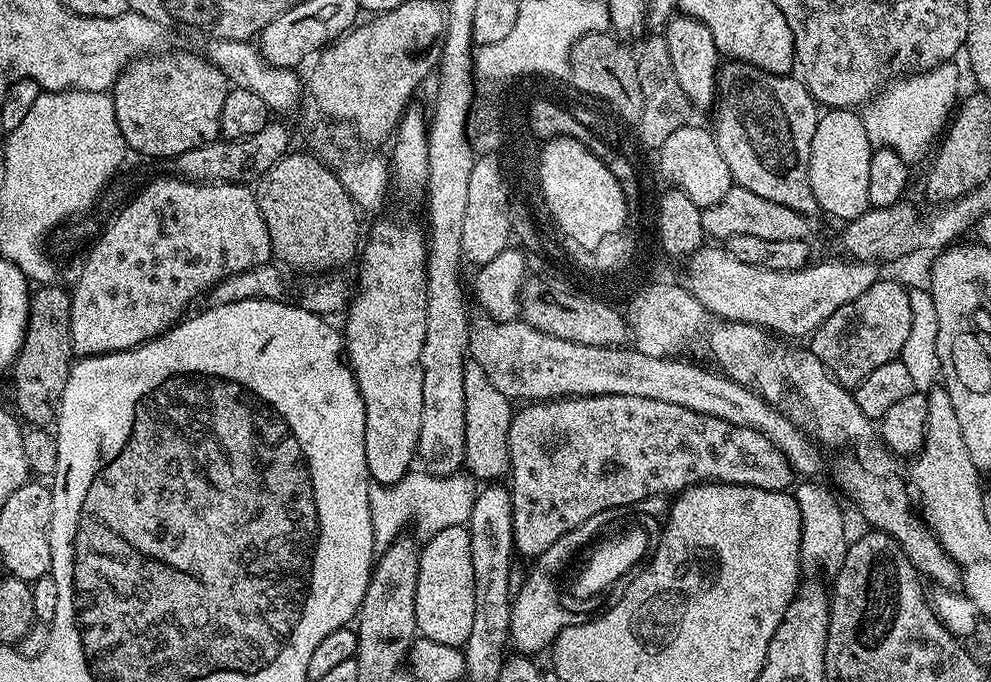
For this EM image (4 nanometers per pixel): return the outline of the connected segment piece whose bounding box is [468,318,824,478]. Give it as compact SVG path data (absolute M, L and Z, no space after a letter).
M520 318L483 319L471 325L468 351L474 362L478 362L485 370L495 389L512 402L543 402L573 396L614 394L654 398L654 402L686 406L686 410L722 418L734 426L758 430L758 434L774 442L776 449L790 462L797 477L816 478L824 468L824 460L812 446L813 441L779 407L767 404L757 392L734 382L719 370L691 364L688 358L647 356L626 347L603 348L566 342L566 338L554 338L525 324Z

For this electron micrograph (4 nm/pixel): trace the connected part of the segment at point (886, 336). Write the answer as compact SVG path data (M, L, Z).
M878 278L870 290L858 294L854 302L838 306L838 310L834 310L834 314L830 314L822 326L814 329L810 337L810 351L838 383L854 390L863 380L870 378L870 373L878 370L878 366L886 366L886 362L899 357L909 334L908 288L896 280Z

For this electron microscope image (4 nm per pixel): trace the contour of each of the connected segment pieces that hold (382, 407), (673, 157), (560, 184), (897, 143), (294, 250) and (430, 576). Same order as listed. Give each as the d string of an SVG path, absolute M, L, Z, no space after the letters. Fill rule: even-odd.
M380 220L366 240L367 236L359 261L360 293L357 291L351 297L346 309L342 339L366 410L364 445L368 475L383 486L398 482L410 471L420 447L420 355L426 342L428 246L425 229L408 220Z
M695 122L683 124L666 142L662 142L658 149L660 155L660 172L669 181L671 187L682 190L694 206L702 210L720 204L722 198L732 187L734 181L730 174L730 166L726 166L726 158L722 158L722 150L718 150L718 142L711 131L699 128Z
M556 136L543 141L540 161L535 165L544 184L544 197L552 204L556 220L584 244L596 244L604 232L625 227L629 201L625 200L619 182L593 154L585 141L574 136Z
M949 62L928 72L909 74L889 84L863 105L862 119L873 146L894 150L909 162L920 160L924 155L927 157L941 139L958 104L956 95L960 92L960 72L954 65Z
M289 151L287 156L274 162L267 174L255 181L254 191L258 210L262 210L262 218L270 234L273 257L277 261L280 259L281 265L289 264L290 267L297 268L301 274L328 274L333 270L340 270L343 264L350 263L352 259L357 259L361 217L356 203L352 201L350 194L346 194L342 182L338 182L331 168L319 156L308 152Z
M465 525L450 526L423 541L414 614L416 631L423 639L463 649L474 619L474 565L470 555L470 534Z

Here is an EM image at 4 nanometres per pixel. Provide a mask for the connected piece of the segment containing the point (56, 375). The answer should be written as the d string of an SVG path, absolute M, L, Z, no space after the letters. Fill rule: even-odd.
M52 282L31 293L31 309L28 311L28 332L24 335L24 341L16 360L12 363L10 377L12 376L12 388L16 391L16 406L20 410L19 415L29 425L48 426L55 421L57 412L60 411L60 399L62 390L66 390L66 378L68 370L74 363L72 351L72 335L70 334L70 314L72 313L72 297L69 289L55 288L57 285Z

